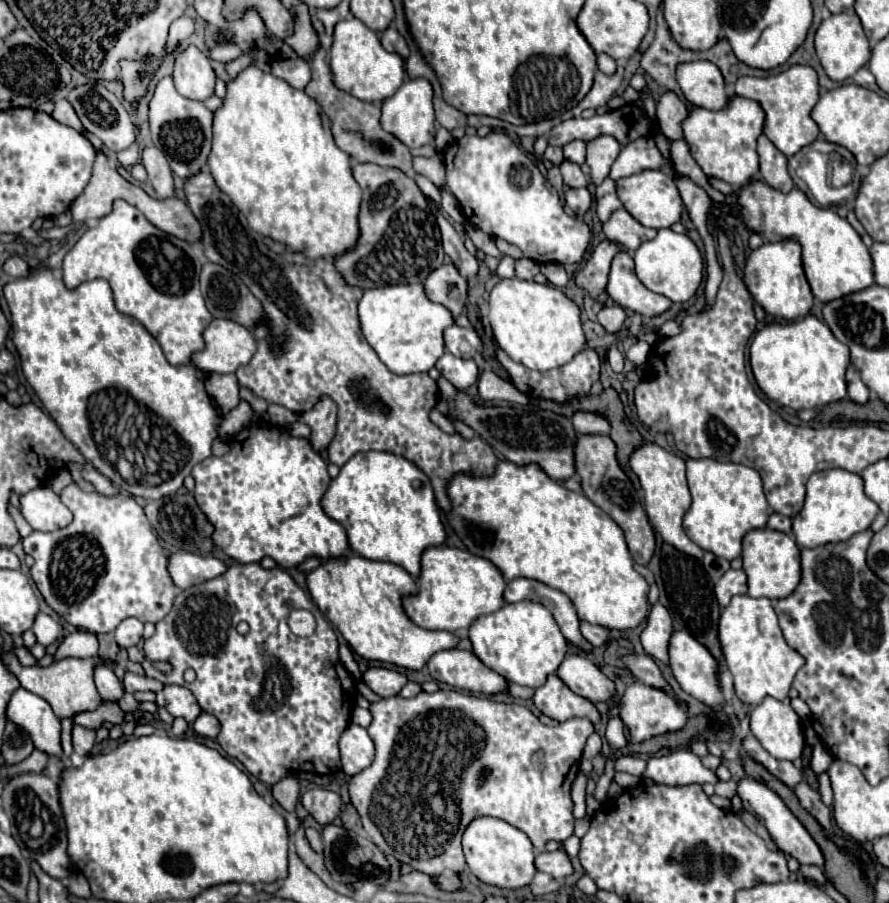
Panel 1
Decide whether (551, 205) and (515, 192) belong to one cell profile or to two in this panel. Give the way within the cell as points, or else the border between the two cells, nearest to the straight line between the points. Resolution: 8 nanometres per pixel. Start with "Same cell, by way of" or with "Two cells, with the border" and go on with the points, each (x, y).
Same cell, by way of (531, 212)

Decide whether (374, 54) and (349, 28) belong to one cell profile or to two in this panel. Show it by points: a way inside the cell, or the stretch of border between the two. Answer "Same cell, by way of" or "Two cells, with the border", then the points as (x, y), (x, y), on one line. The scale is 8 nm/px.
Same cell, by way of (358, 47), (361, 36)

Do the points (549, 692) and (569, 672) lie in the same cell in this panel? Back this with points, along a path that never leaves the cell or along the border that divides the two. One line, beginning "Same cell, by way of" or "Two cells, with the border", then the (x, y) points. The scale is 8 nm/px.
Two cells, with the border (556, 674), (574, 693), (586, 697), (586, 699), (593, 701), (596, 705)

